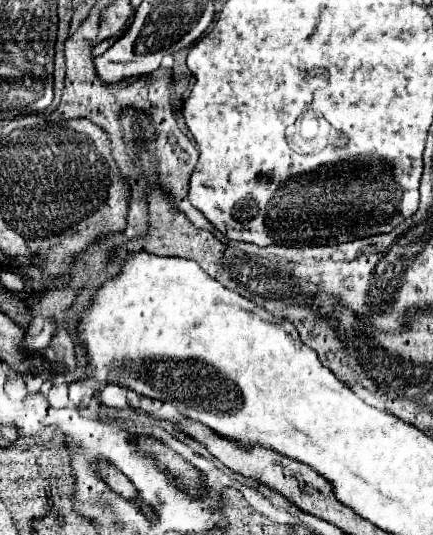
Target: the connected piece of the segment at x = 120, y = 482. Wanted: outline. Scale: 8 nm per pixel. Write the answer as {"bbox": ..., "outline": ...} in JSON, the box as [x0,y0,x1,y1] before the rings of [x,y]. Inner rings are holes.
{"bbox":[101,464,135,500],"outline":[[[103,464],[103,466],[101,466],[101,478],[105,478],[105,482],[107,482],[117,494],[121,494],[123,498],[131,500],[131,498],[135,496],[133,484],[131,484],[119,470],[113,470],[113,466]]]}

